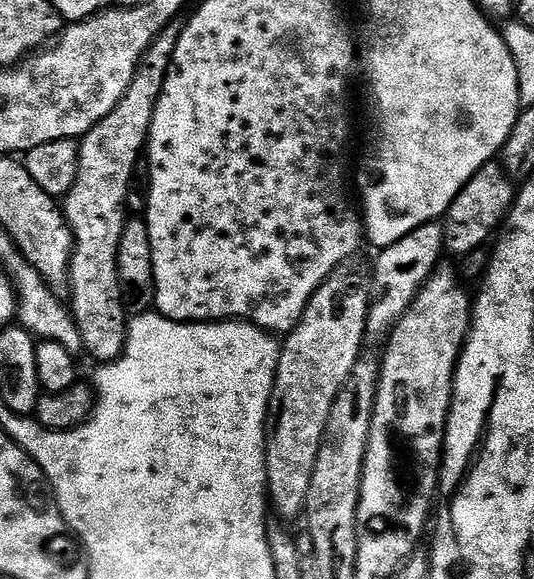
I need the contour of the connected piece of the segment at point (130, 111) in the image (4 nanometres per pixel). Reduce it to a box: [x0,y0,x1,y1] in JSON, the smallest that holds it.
[64,19,186,364]

